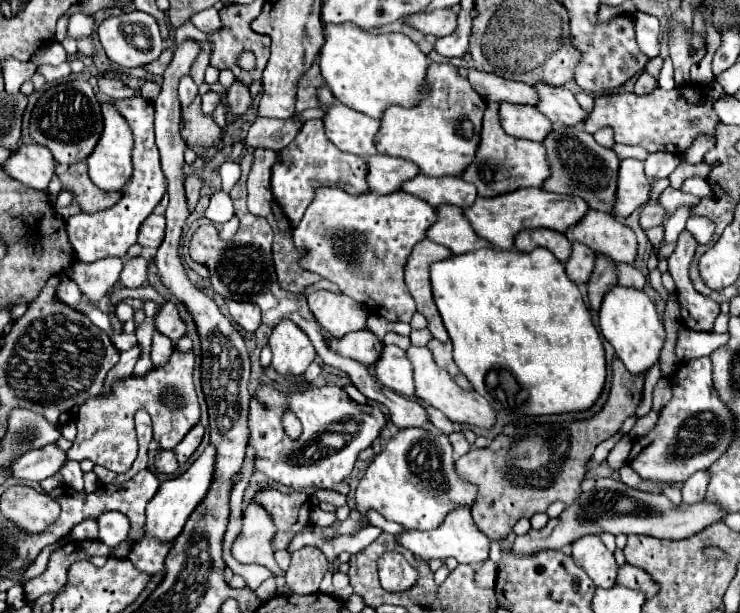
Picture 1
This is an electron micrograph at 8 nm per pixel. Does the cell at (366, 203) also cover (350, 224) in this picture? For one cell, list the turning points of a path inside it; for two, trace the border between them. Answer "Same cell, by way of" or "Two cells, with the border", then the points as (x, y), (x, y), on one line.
Same cell, by way of (356, 214)

